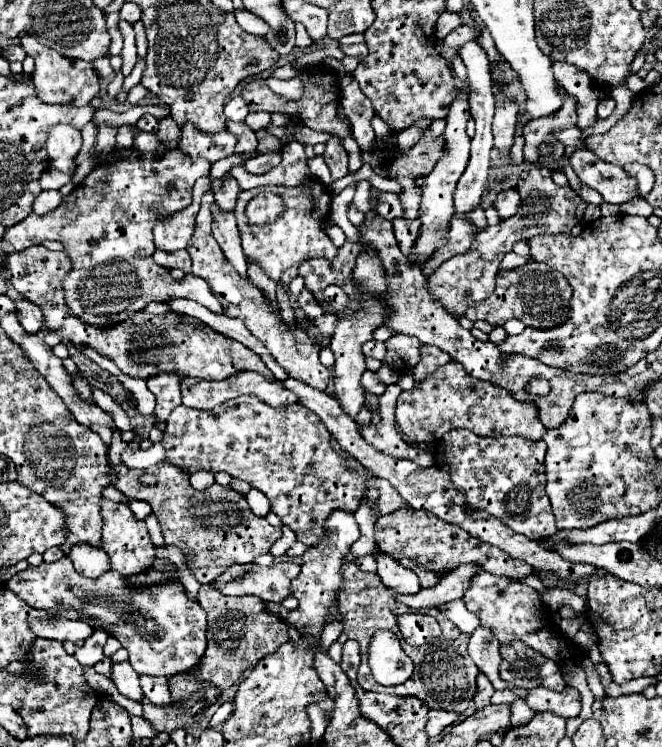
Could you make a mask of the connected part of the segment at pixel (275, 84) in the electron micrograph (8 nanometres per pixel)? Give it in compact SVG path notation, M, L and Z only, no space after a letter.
M299 74L299 76L295 76L295 78L291 78L291 80L277 80L277 78L267 78L267 84L269 84L269 88L275 92L275 94L279 94L279 96L283 96L283 98L287 98L287 100L297 100L297 98L301 98L303 96L303 80L301 80L303 76Z

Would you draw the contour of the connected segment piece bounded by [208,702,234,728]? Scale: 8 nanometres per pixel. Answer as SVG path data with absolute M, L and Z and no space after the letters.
M224 702L213 715L208 728L215 728L222 724L232 714L234 706L231 702Z

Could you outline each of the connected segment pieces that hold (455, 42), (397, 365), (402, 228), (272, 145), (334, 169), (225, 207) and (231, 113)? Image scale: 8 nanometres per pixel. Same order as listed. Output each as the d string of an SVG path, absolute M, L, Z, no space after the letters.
M459 26L451 34L447 34L445 44L451 46L451 48L459 48L461 44L465 44L469 40L477 40L477 38L479 38L479 32L475 28L471 28L471 26Z
M395 334L385 342L385 346L387 346L387 354L383 358L383 364L399 374L413 374L413 368L421 360L423 344L417 342L417 338Z
M395 218L393 220L393 230L397 244L403 254L409 254L409 246L413 246L413 238L417 238L417 230L421 228L419 218L409 220L409 218Z
M257 130L257 138L259 138L259 152L263 154L263 152L273 152L273 150L279 150L281 148L281 144L277 142L277 138L275 136L271 136L271 134L267 134L265 130Z
M329 134L329 140L325 144L325 154L323 154L329 170L331 170L331 176L333 180L339 180L343 178L349 170L347 170L347 152L341 144L341 138L335 136L335 134Z
M225 176L223 178L223 186L215 192L215 204L223 210L223 212L231 212L233 206L235 206L235 200L237 200L237 194L239 194L239 184L233 176Z
M233 96L227 104L225 104L225 116L229 120L235 120L235 122L241 122L245 120L245 116L249 114L247 106L245 106L245 100L241 96Z

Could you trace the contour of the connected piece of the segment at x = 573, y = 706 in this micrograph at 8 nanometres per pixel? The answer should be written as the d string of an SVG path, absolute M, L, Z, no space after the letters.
M565 686L565 690L561 692L553 692L547 688L533 688L525 696L525 702L535 714L553 712L561 718L573 718L579 716L581 696L573 686Z

